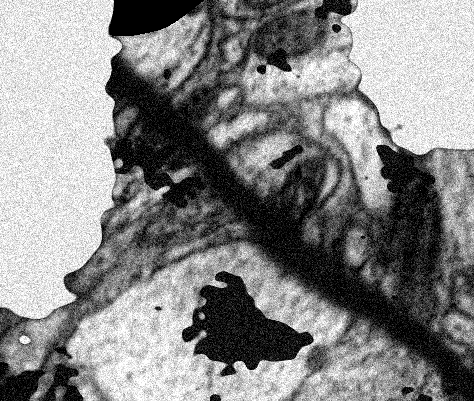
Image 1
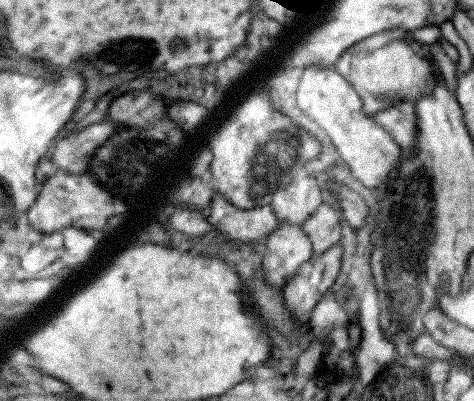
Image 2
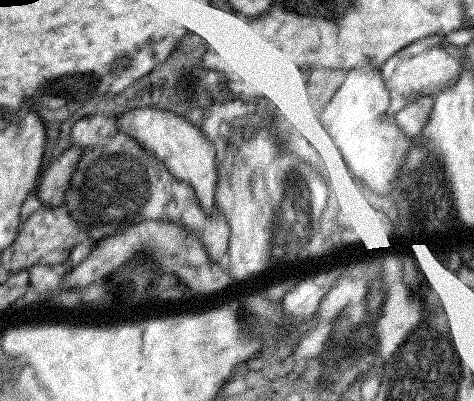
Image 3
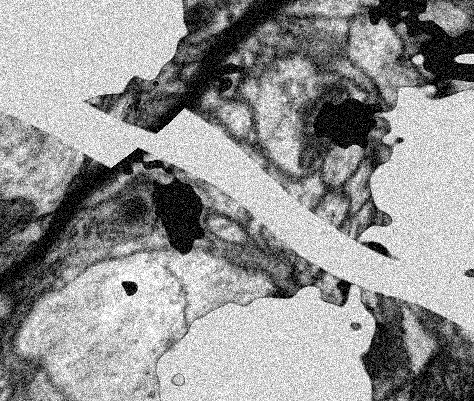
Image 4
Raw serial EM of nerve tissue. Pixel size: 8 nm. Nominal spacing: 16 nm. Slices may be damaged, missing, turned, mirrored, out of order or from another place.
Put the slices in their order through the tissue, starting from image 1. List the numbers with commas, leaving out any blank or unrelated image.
1, 2, 3, 4

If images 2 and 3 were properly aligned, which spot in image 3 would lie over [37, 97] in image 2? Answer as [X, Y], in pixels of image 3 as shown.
[8, 133]

